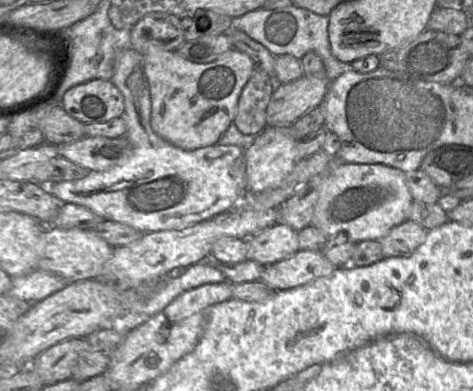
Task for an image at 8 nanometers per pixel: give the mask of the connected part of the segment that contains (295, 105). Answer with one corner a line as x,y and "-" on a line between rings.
307,75
287,84
277,84
266,110
267,126
290,127
301,116
320,105
330,84
327,77

